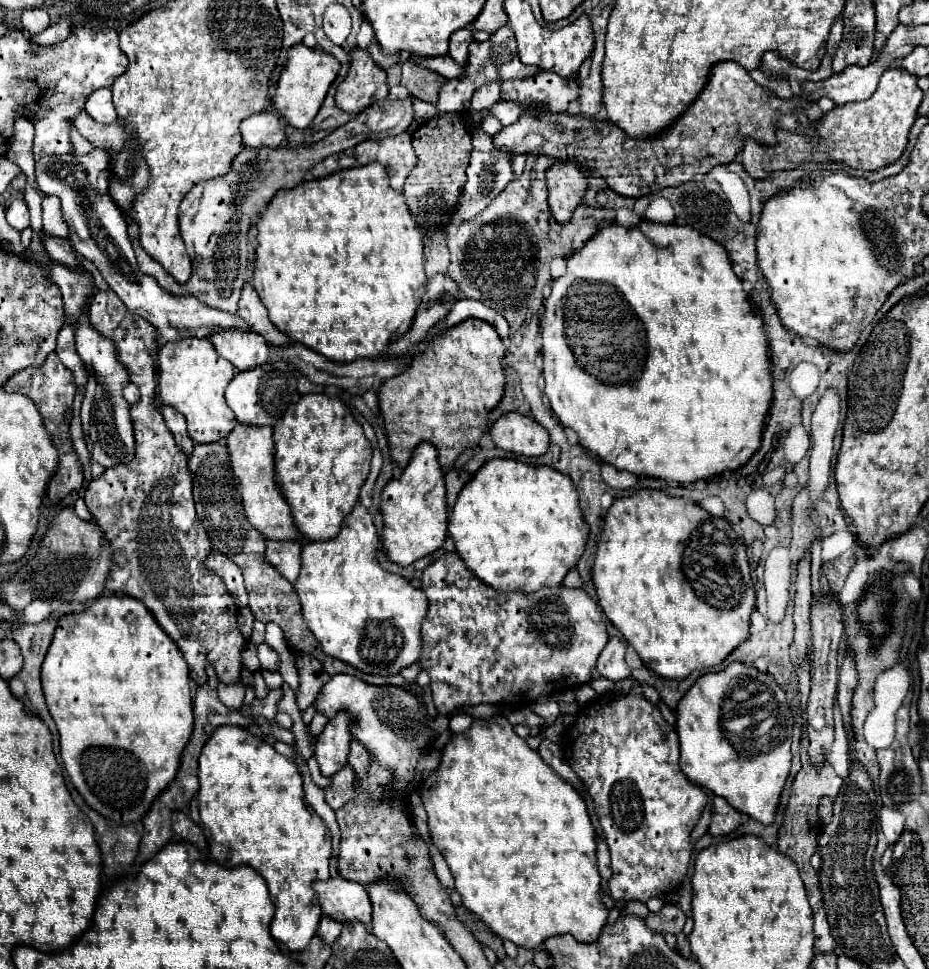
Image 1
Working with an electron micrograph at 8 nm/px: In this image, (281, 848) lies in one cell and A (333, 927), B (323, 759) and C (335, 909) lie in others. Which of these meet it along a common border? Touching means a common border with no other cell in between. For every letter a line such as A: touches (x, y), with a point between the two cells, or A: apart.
A: touches (318, 924)
B: apart
C: touches (316, 893)

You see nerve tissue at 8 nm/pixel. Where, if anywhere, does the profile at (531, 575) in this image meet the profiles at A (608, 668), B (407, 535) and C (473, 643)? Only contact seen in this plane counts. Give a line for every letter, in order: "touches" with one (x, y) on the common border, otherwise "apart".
A: apart
B: touches (447, 523)
C: touches (493, 588)

